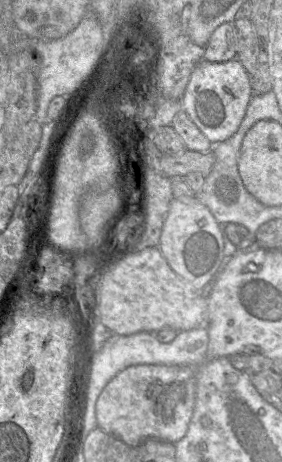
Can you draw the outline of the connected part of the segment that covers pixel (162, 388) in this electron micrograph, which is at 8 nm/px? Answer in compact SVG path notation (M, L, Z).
M132 365L114 376L96 402L97 426L129 446L147 439L176 443L187 433L196 399L196 367Z

